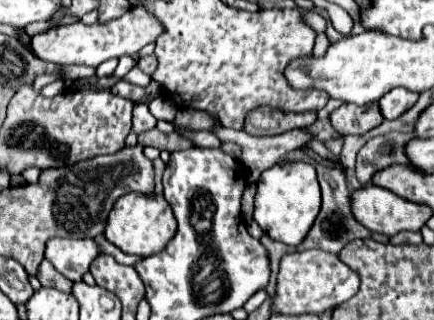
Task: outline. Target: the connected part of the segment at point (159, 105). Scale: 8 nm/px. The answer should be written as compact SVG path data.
M157 97L149 103L149 111L155 119L163 119L163 121L173 121L175 113L177 113L177 105L169 99L169 97Z

